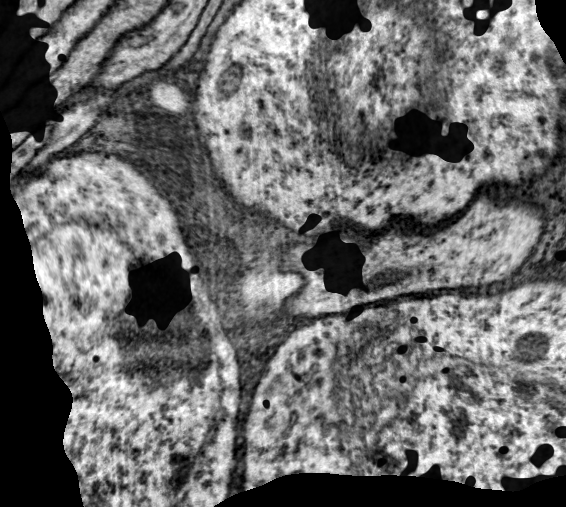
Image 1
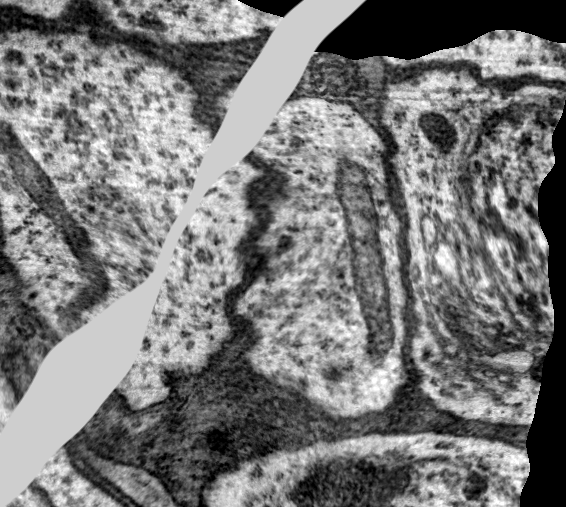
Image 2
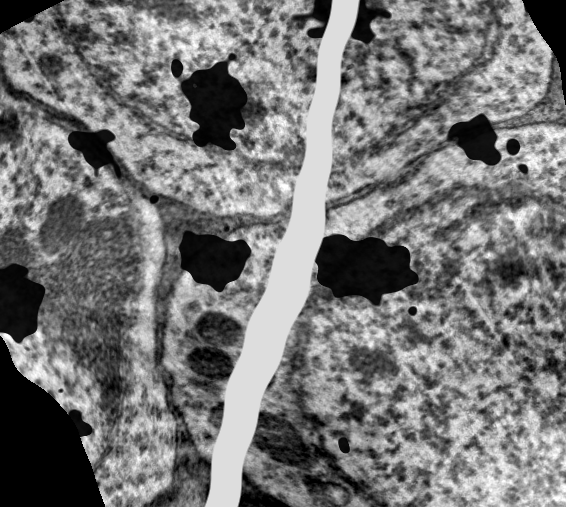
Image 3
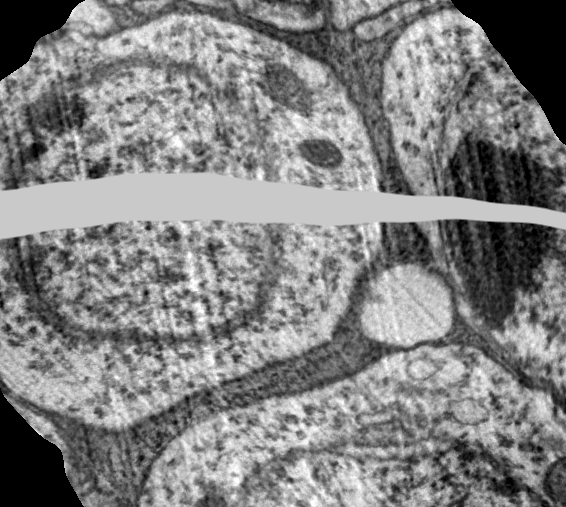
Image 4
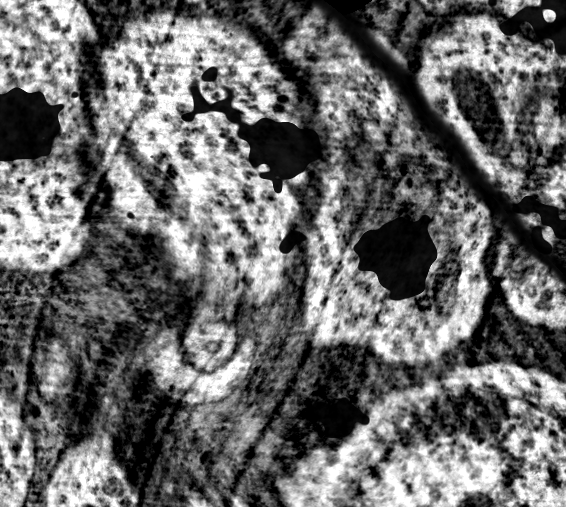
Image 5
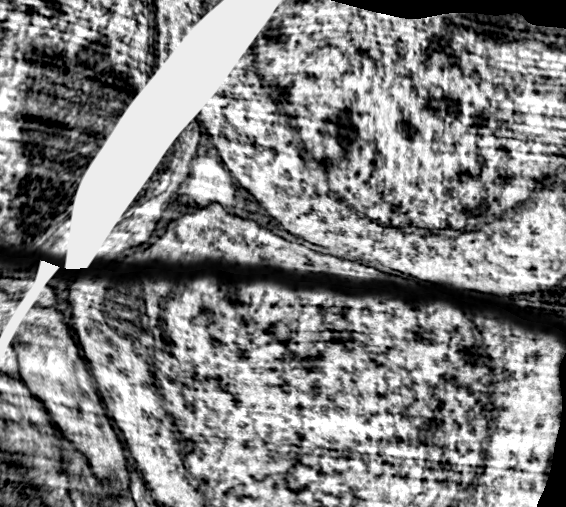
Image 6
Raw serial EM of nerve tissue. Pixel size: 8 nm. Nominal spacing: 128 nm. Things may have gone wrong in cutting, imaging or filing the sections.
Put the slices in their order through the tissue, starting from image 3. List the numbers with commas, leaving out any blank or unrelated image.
3, 6, 4, 1, 2, 5

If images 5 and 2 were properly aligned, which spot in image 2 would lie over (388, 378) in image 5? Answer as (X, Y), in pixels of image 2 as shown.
(313, 441)

